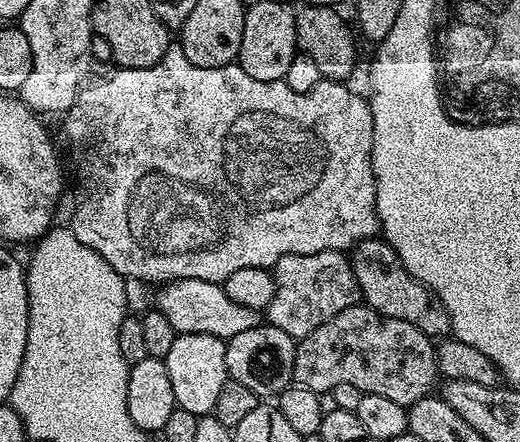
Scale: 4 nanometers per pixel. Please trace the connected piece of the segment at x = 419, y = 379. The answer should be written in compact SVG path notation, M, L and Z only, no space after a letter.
M363 303L352 305L346 311L338 311L334 319L322 323L310 335L299 338L296 342L292 384L301 385L321 395L331 394L338 383L350 383L350 387L358 387L360 394L383 395L394 403L410 406L418 403L418 399L429 396L437 381L436 348L433 338L427 337L414 323L406 323L402 319L383 317L378 311L369 309Z

